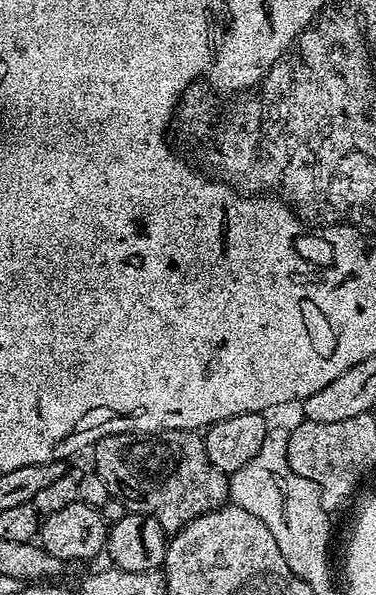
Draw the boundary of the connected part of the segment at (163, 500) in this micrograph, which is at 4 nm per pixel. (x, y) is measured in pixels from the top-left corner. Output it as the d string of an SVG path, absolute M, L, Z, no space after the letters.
M159 431L156 433L130 433L127 435L108 435L94 443L91 448L93 454L92 470L99 477L103 477L103 485L107 485L111 489L115 489L116 494L124 499L125 506L130 512L139 515L150 515L155 517L155 521L159 521L159 525L167 533L176 533L183 530L188 523L195 521L199 517L203 517L212 511L218 511L220 507L226 506L230 502L229 497L229 476L224 475L219 469L215 469L215 465L211 465L211 457L207 457L207 449L205 448L204 438L197 431Z

